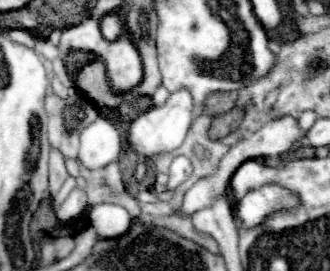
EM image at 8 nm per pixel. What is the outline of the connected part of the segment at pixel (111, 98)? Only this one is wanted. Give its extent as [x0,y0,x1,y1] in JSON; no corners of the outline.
[76,60,116,108]

